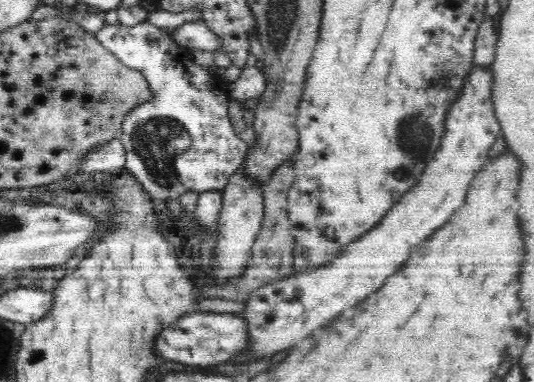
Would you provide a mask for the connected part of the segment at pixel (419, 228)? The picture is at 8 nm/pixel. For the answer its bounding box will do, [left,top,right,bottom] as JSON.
[235,66,503,360]

